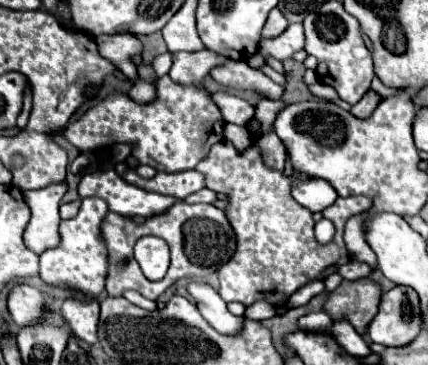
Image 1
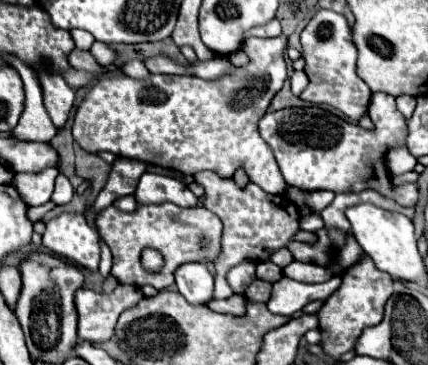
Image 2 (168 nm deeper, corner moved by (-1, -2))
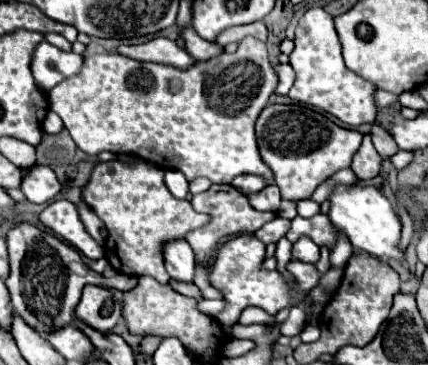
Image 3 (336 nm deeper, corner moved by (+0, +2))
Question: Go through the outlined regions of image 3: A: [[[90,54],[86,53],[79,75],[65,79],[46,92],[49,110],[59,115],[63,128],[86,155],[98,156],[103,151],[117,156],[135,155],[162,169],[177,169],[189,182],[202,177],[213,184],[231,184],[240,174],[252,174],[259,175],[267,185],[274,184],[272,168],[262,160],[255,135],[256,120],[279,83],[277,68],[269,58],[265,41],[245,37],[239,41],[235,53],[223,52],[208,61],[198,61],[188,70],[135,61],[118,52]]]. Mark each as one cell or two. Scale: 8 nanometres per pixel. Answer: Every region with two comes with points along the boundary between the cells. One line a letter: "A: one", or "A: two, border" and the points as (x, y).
A: one

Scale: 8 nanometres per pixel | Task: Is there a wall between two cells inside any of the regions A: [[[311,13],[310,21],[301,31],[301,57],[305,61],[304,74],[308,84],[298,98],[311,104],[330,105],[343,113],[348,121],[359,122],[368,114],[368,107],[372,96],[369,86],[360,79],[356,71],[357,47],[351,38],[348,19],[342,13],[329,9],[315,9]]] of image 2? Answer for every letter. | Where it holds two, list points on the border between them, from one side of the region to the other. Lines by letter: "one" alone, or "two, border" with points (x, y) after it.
A: one

